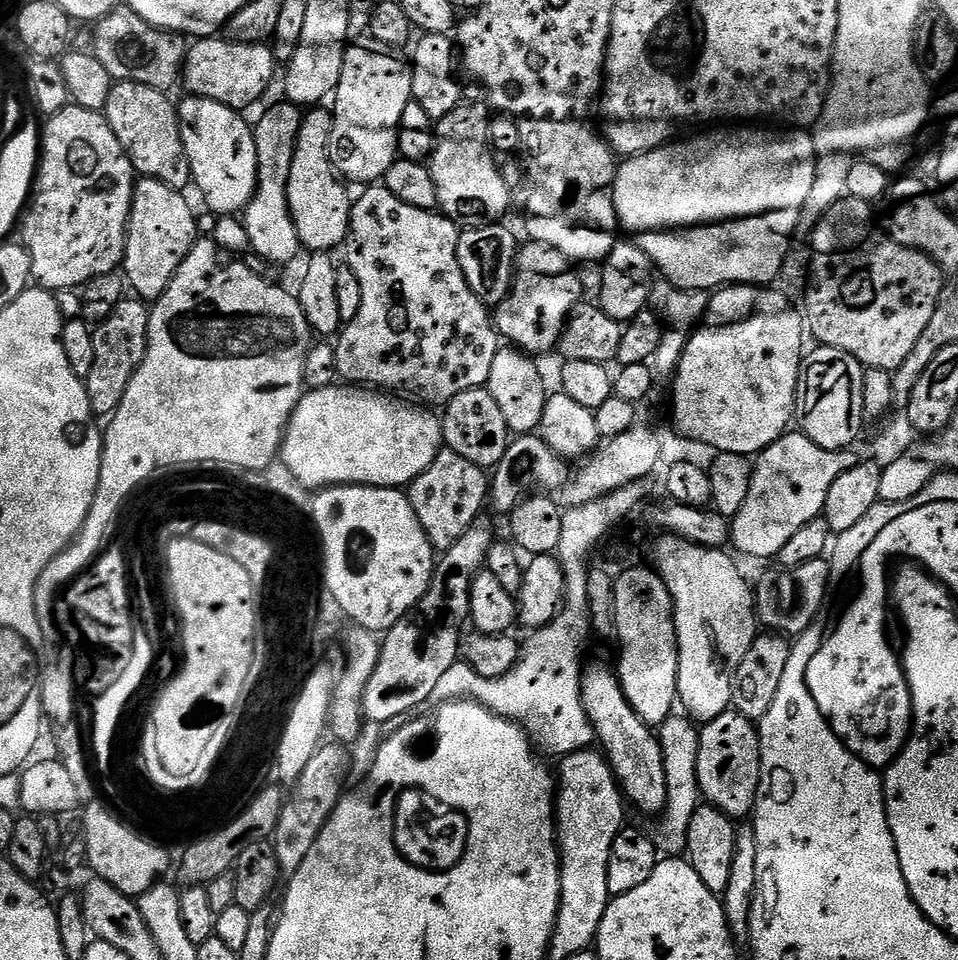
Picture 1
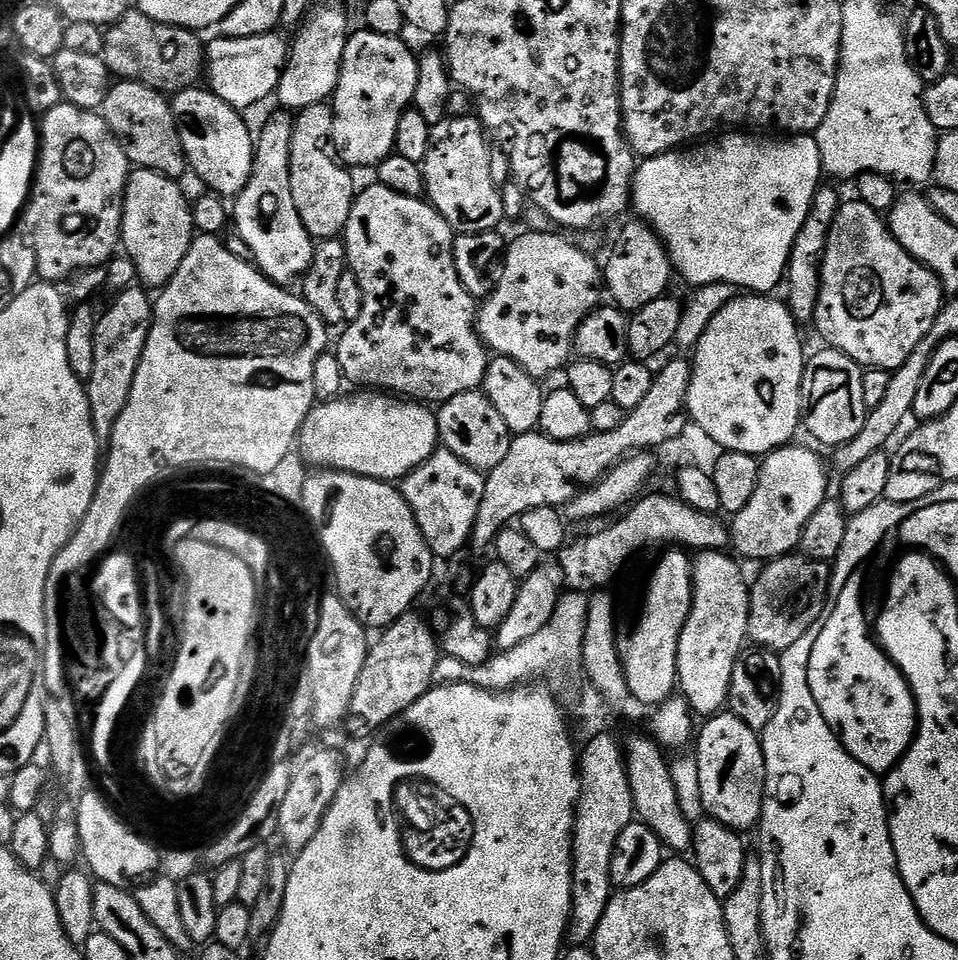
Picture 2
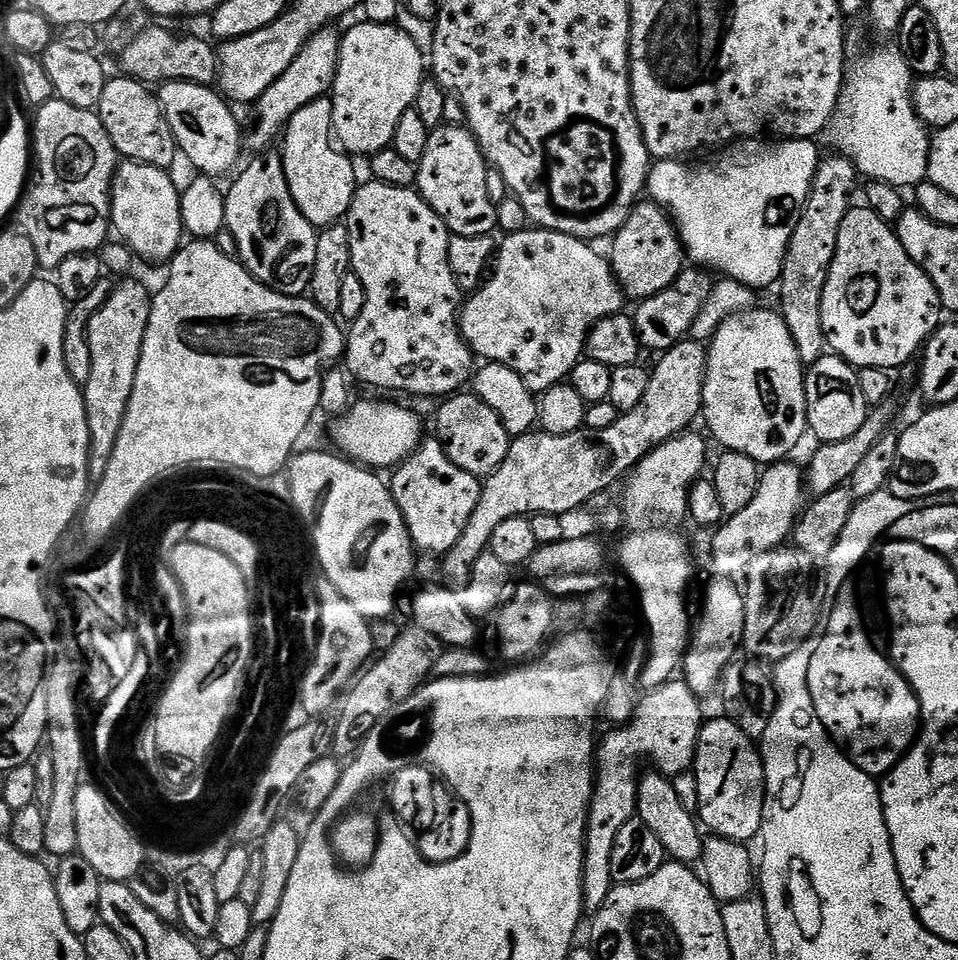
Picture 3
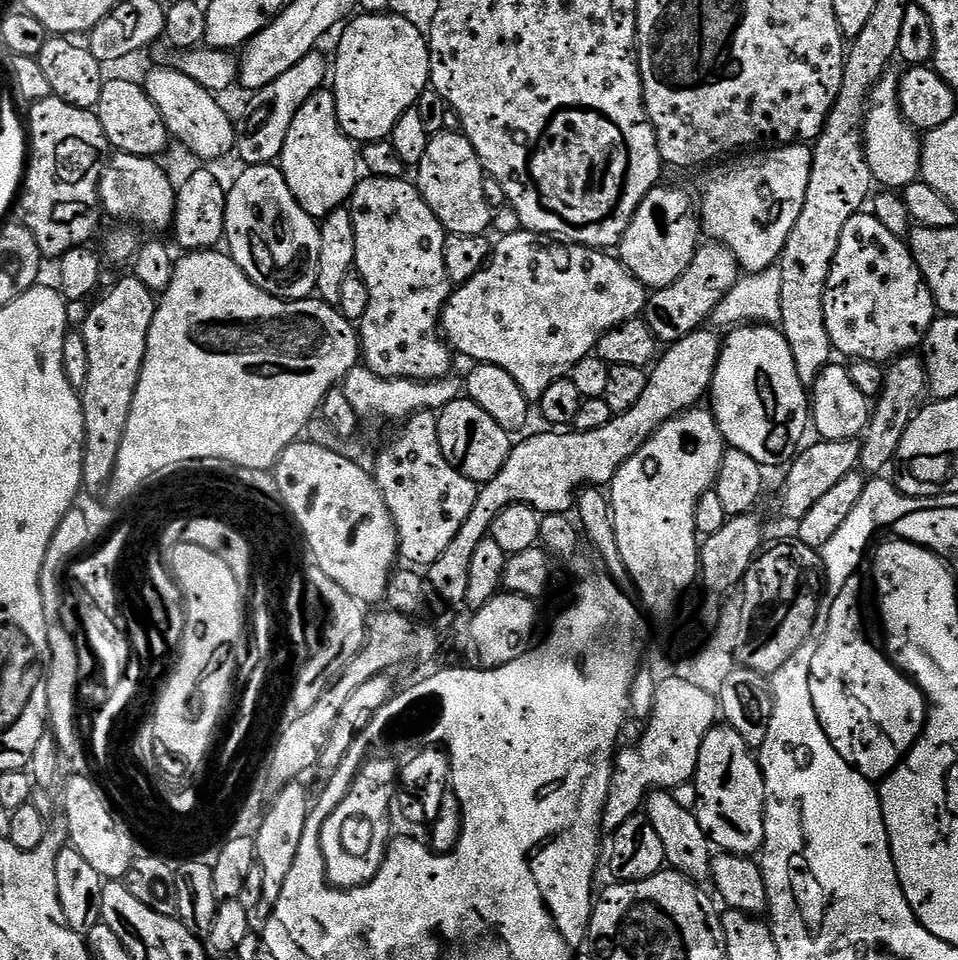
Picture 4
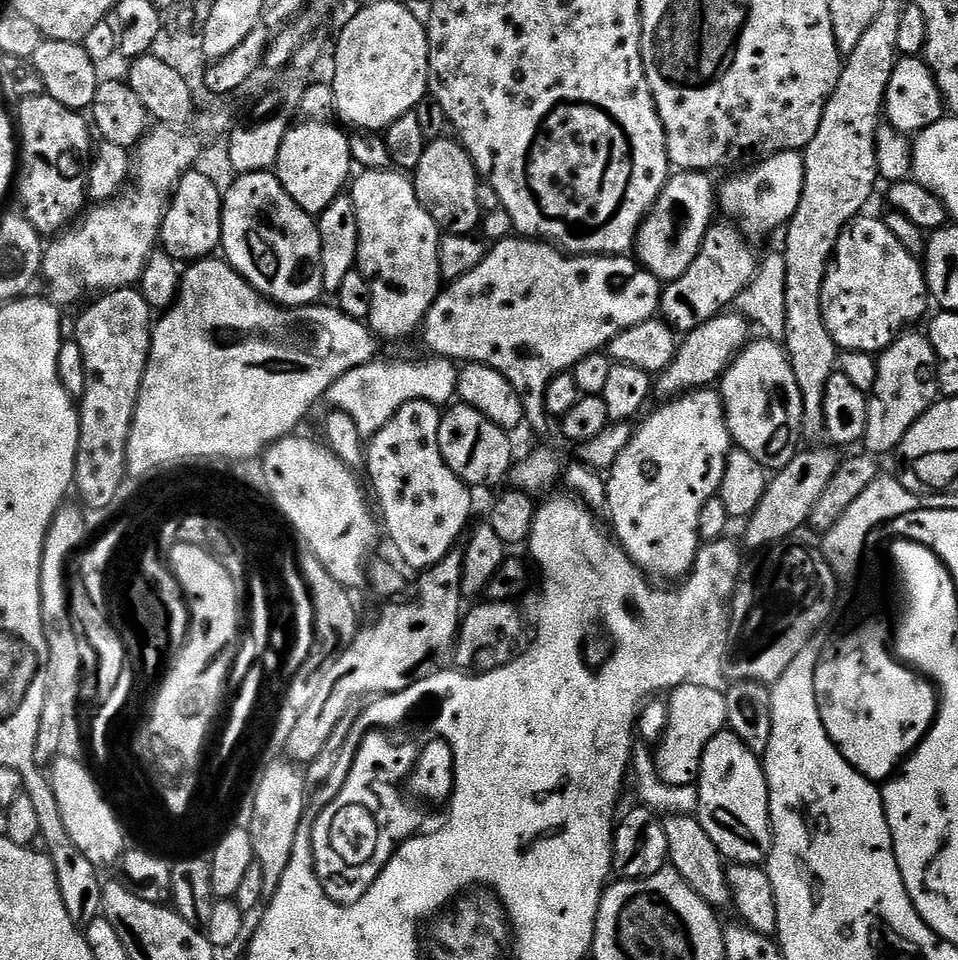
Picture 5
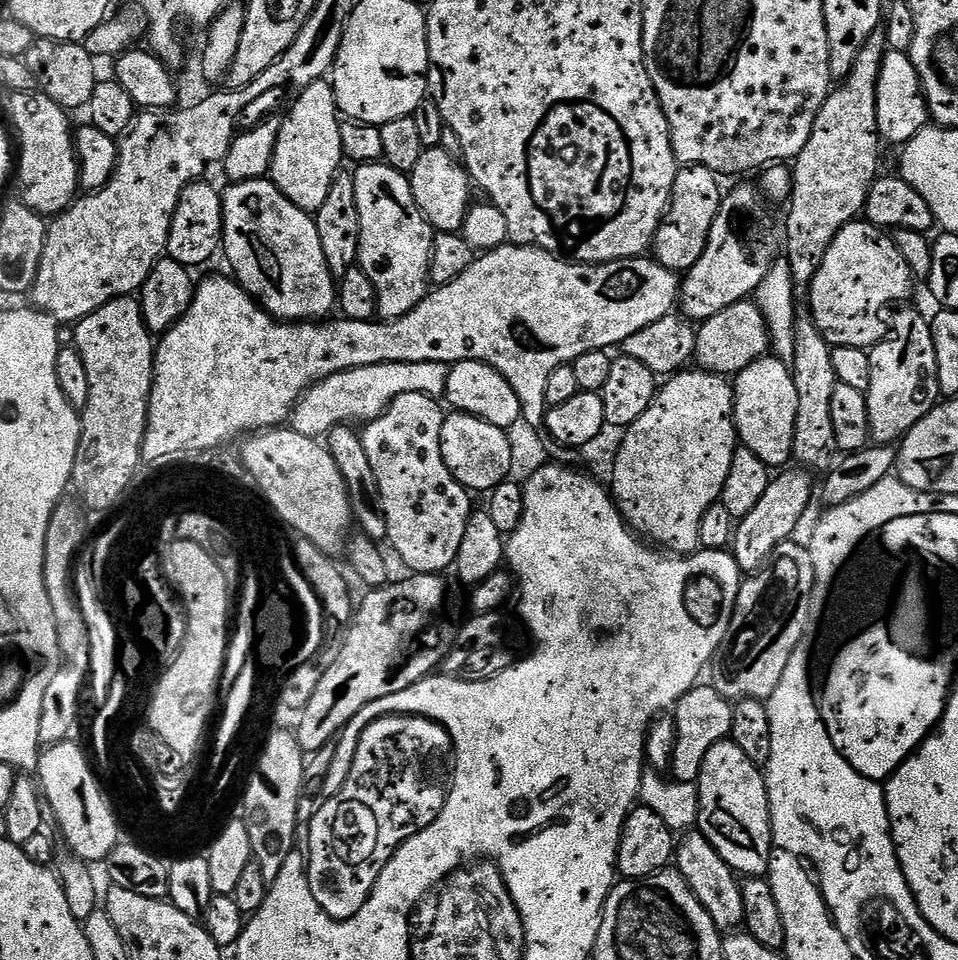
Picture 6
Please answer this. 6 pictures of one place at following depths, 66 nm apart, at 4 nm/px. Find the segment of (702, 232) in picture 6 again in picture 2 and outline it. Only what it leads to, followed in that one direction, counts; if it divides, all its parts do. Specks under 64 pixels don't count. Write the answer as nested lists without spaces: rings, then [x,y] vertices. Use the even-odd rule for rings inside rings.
[[[643,223],[628,224],[616,236],[608,261],[602,264],[602,284],[613,305],[625,314],[650,306],[660,296],[669,291],[668,283],[674,280],[672,261],[659,239]]]

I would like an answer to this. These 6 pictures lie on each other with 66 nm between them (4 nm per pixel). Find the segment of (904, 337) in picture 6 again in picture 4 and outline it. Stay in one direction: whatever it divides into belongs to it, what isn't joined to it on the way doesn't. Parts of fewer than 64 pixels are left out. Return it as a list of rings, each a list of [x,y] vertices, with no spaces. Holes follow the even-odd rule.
[[[905,354],[891,361],[890,367],[884,373],[884,388],[871,409],[868,427],[862,433],[859,471],[880,474],[887,464],[889,467],[895,461],[902,434],[906,434],[906,426],[910,426],[913,416],[929,396],[928,371],[924,369],[924,361],[919,355]]]

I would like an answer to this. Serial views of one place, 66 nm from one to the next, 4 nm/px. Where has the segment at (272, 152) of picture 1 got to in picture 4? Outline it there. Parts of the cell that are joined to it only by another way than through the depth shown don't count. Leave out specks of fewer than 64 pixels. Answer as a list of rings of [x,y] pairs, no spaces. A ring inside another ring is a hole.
[[[250,164],[227,189],[224,237],[232,261],[259,288],[283,300],[306,300],[318,282],[320,225],[290,194],[276,164]]]

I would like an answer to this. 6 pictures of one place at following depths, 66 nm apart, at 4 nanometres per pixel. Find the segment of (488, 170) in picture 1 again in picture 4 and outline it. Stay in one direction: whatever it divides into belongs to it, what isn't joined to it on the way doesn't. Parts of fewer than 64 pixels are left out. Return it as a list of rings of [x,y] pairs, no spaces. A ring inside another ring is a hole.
[[[445,130],[429,139],[426,154],[422,154],[422,162],[415,169],[414,183],[420,189],[420,196],[430,206],[438,222],[444,227],[445,233],[454,236],[483,236],[492,228],[494,208],[488,205],[488,192],[484,189],[486,173],[474,146],[459,130]]]

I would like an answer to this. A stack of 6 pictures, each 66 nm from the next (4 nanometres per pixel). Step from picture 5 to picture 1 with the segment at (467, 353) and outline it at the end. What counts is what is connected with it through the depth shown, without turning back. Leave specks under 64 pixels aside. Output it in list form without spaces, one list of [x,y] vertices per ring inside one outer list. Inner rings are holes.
[[[528,242],[516,253],[516,274],[512,278],[512,289],[508,297],[495,305],[494,323],[496,331],[509,345],[521,352],[537,354],[548,352],[560,343],[564,325],[572,309],[581,303],[580,280],[572,273],[573,265],[558,250],[545,244]]]

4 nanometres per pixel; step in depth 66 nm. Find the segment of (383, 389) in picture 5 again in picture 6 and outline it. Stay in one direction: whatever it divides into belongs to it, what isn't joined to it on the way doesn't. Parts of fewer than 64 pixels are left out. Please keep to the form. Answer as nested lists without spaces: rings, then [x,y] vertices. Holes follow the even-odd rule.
[[[394,362],[393,364],[362,366],[354,370],[339,372],[330,378],[319,380],[300,397],[296,407],[292,410],[290,427],[298,434],[324,438],[327,437],[329,430],[338,424],[356,422],[352,420],[367,422],[378,419],[392,405],[394,398],[398,398],[402,394],[426,394],[437,398],[443,397],[448,385],[448,369],[449,365],[442,362]]]

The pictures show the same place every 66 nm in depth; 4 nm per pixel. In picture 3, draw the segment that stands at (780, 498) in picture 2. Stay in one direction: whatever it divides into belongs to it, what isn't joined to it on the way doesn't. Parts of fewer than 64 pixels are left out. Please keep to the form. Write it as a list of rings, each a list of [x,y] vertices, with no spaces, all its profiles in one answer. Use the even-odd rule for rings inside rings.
[[[781,462],[765,467],[760,473],[758,494],[754,494],[750,506],[738,514],[727,517],[715,529],[716,537],[712,540],[712,568],[717,577],[739,577],[762,554],[781,547],[784,540],[793,535],[796,522],[805,507],[806,476],[792,465],[792,462]]]

